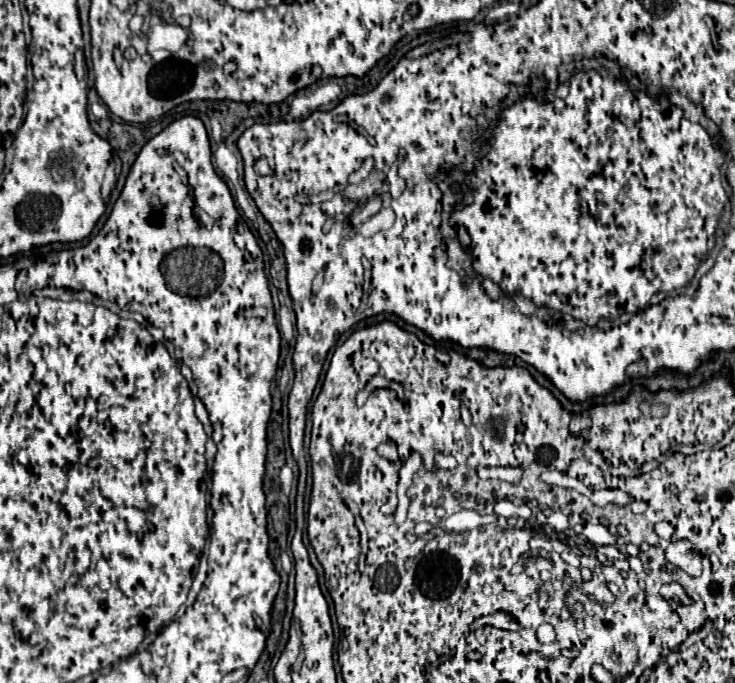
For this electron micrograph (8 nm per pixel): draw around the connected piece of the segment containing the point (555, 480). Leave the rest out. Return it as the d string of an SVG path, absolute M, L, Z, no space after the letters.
M552 466L552 470L554 471L547 470L541 474L541 479L545 483L558 485L563 488L574 489L578 492L578 486L581 486L580 483L578 485L578 479L572 478L565 473L555 471L556 468L554 468L554 466Z

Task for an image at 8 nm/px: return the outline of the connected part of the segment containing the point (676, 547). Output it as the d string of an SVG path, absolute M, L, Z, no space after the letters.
M682 539L679 542L673 543L665 550L665 558L678 568L685 570L684 557L686 548L691 549L691 542Z

